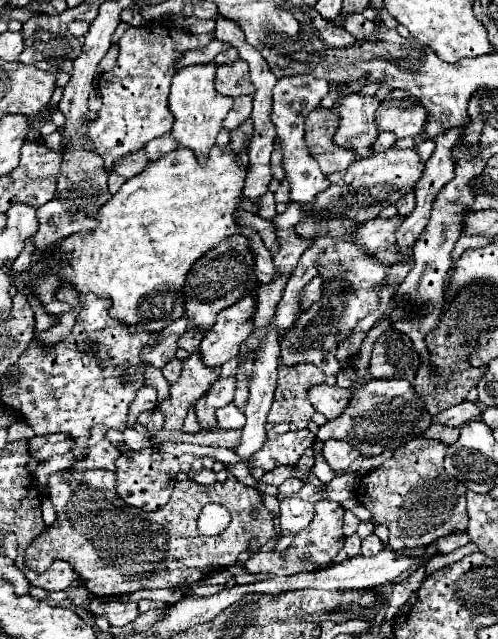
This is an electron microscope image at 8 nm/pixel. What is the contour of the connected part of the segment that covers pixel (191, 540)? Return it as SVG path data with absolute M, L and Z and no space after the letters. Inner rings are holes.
M96 469L86 473L52 473L48 479L48 499L52 501L58 519L42 533L36 541L26 549L26 565L34 571L46 571L54 559L62 559L72 565L78 573L82 585L94 593L96 597L120 597L140 589L184 589L198 583L208 571L224 565L234 565L238 561L238 553L246 549L250 537L256 537L260 543L266 543L268 537L274 535L274 521L270 511L264 507L260 495L236 481L236 477L228 477L224 483L216 481L212 485L200 485L196 481L176 481L174 493L170 501L160 511L140 511L126 505L116 493L116 477L112 471ZM206 503L220 503L232 515L232 523L228 529L216 537L204 537L198 533L196 519L200 509ZM252 509L258 509L260 515L254 517Z

